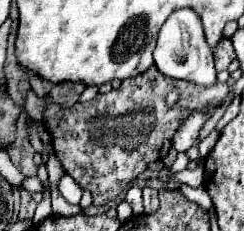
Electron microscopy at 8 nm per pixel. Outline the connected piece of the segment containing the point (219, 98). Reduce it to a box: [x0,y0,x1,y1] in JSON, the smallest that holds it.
[43,66,227,206]

